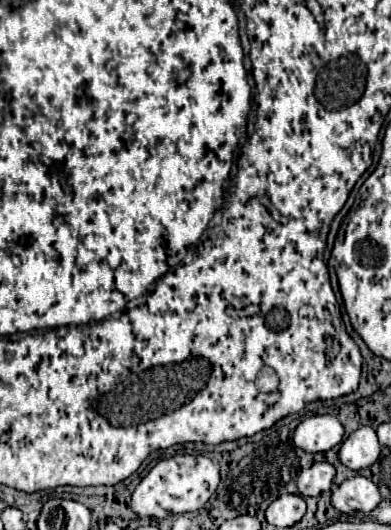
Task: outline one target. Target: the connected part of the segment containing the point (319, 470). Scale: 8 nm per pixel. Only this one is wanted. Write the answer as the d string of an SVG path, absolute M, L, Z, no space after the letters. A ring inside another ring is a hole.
M313 463L309 469L301 471L301 475L297 477L297 489L301 495L309 495L309 497L317 497L323 491L331 489L333 485L333 477L335 477L335 467L329 463Z

